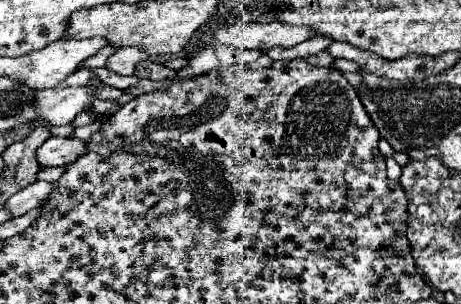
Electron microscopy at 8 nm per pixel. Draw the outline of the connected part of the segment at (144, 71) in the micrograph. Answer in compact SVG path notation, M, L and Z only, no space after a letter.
M148 59L148 61L142 61L136 67L136 75L142 77L142 79L174 79L176 71L166 67L166 65L160 65L160 63Z

